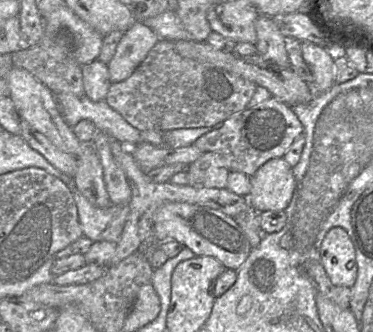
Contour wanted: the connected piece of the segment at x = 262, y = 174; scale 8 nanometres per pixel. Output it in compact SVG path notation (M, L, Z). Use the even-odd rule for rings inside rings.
M283 157L273 158L251 176L247 199L258 212L284 210L292 198L295 185L292 167Z

